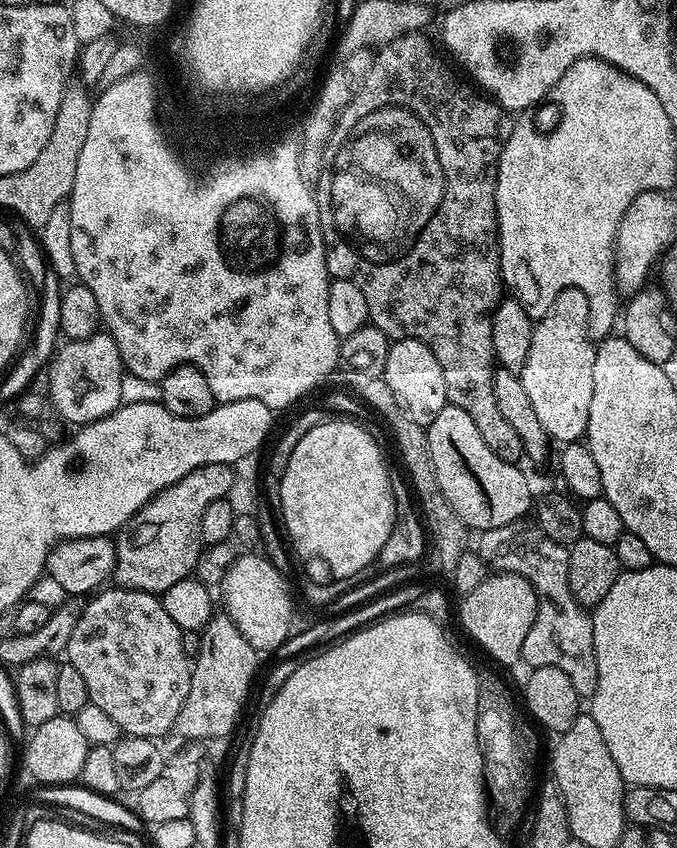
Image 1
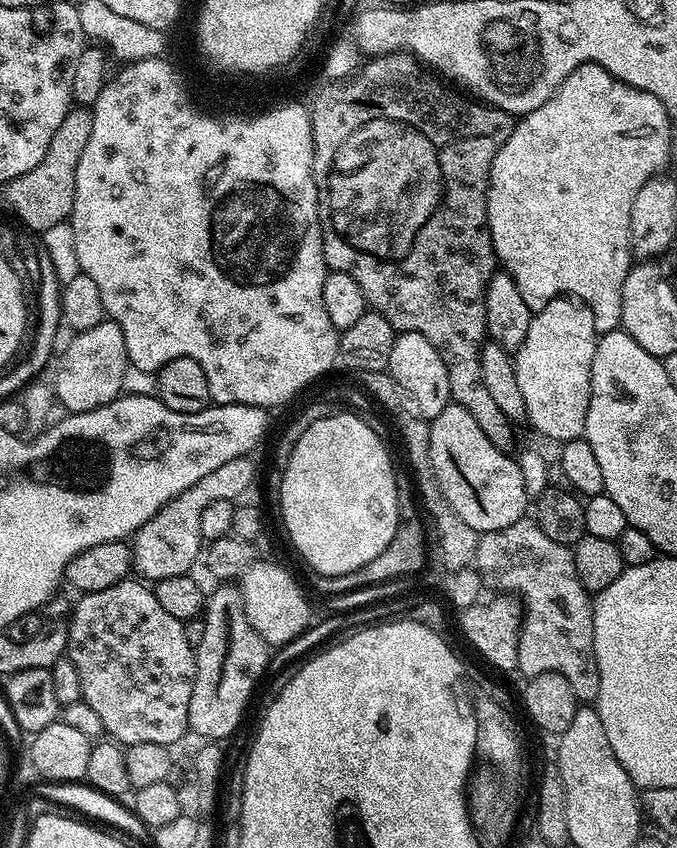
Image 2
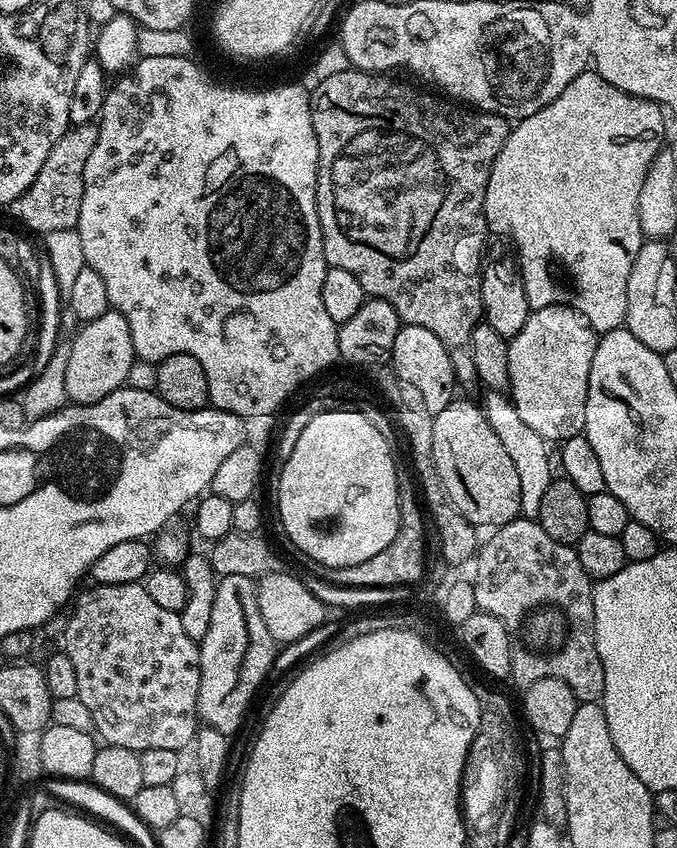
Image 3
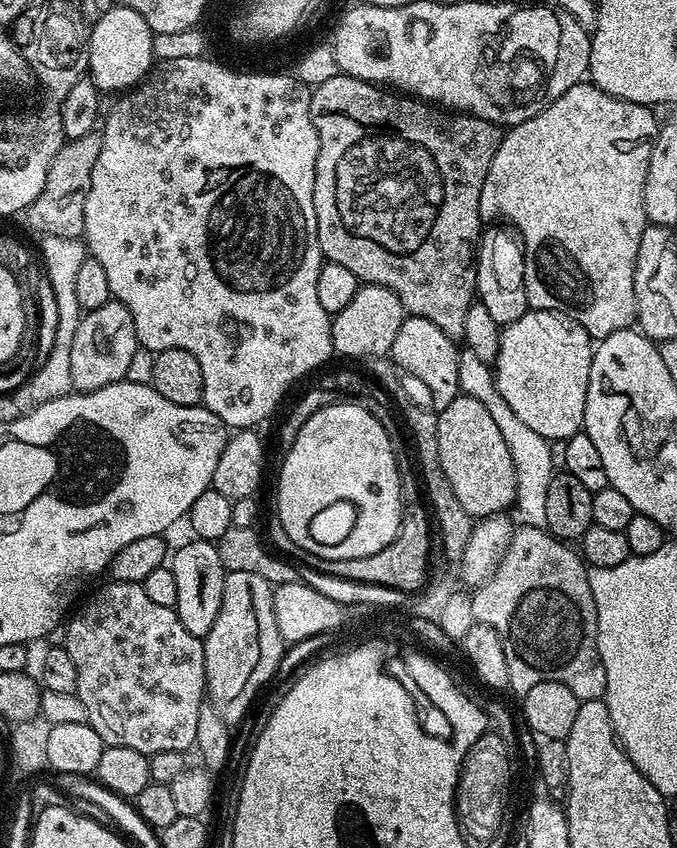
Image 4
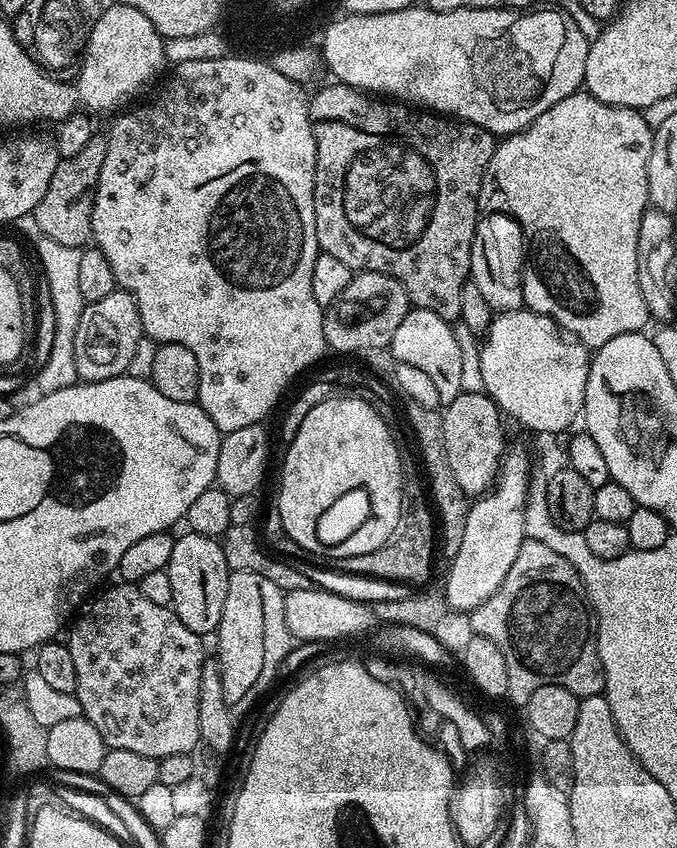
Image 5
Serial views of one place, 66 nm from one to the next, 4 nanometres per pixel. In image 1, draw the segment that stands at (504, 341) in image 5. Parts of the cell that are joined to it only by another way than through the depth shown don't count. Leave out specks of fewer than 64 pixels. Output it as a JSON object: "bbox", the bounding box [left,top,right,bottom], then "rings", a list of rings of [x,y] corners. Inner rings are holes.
{"bbox":[518,288,595,442],"rings":[[[577,288],[562,290],[550,310],[533,323],[530,354],[526,354],[526,366],[518,374],[538,414],[538,422],[542,422],[542,430],[553,441],[576,442],[587,433],[590,398],[594,398],[595,357],[586,294]]]}

